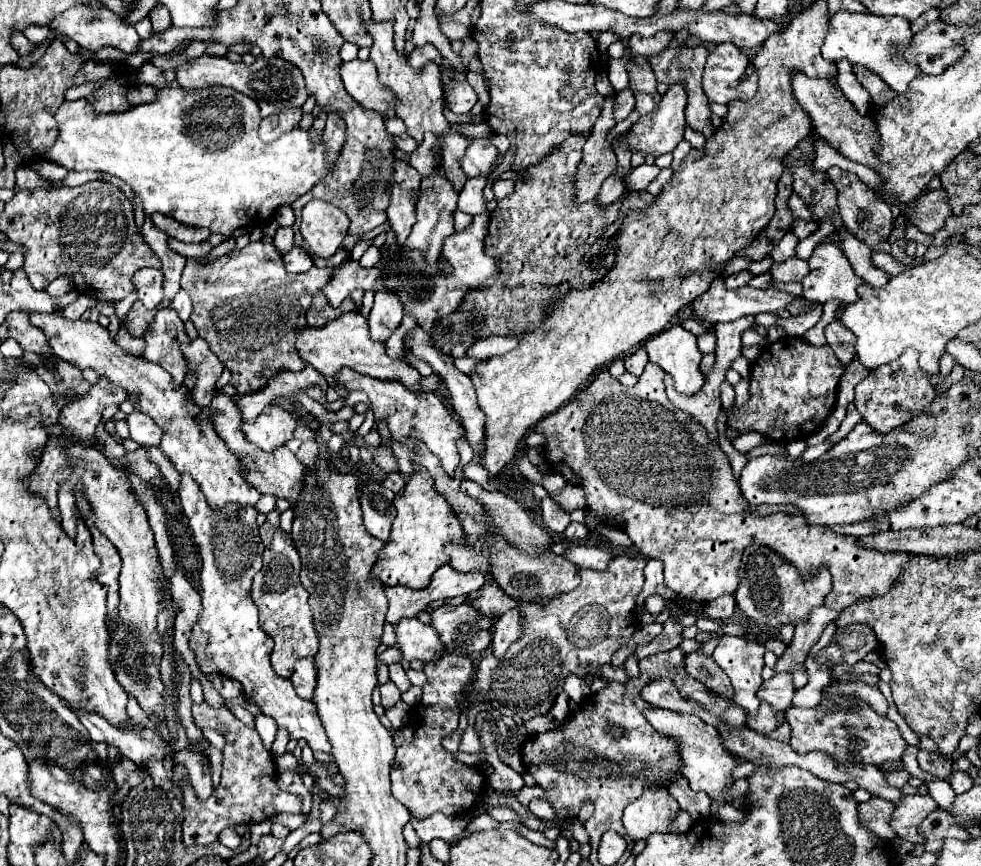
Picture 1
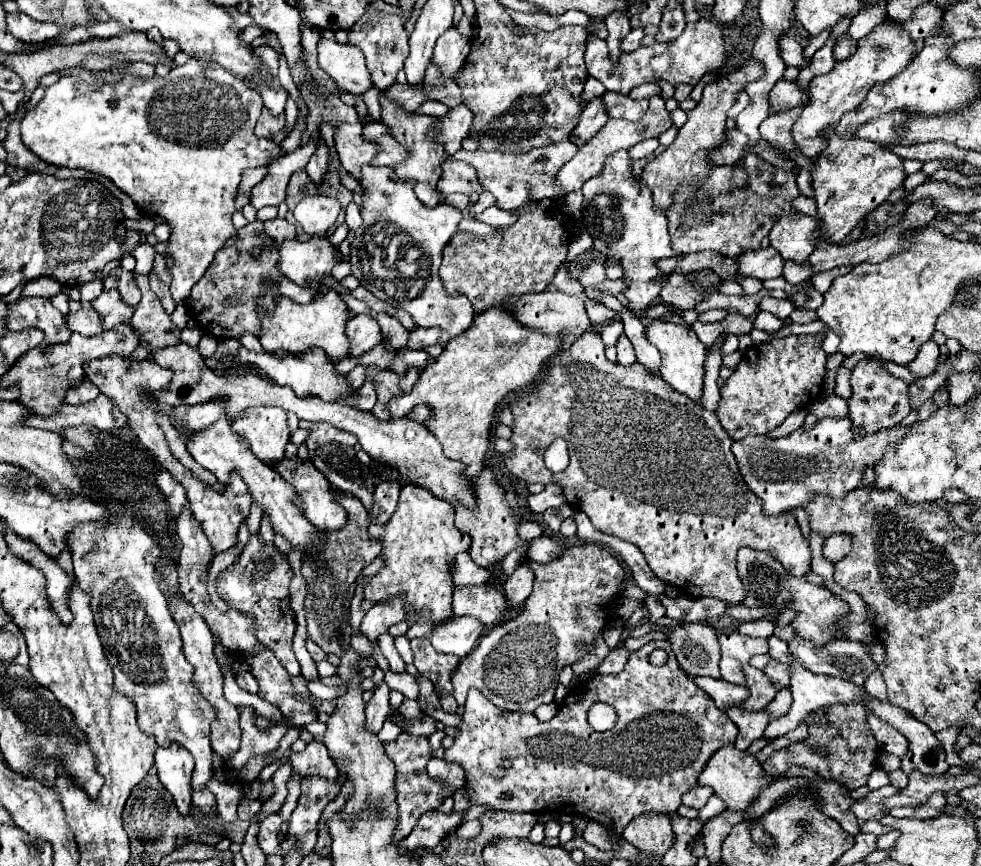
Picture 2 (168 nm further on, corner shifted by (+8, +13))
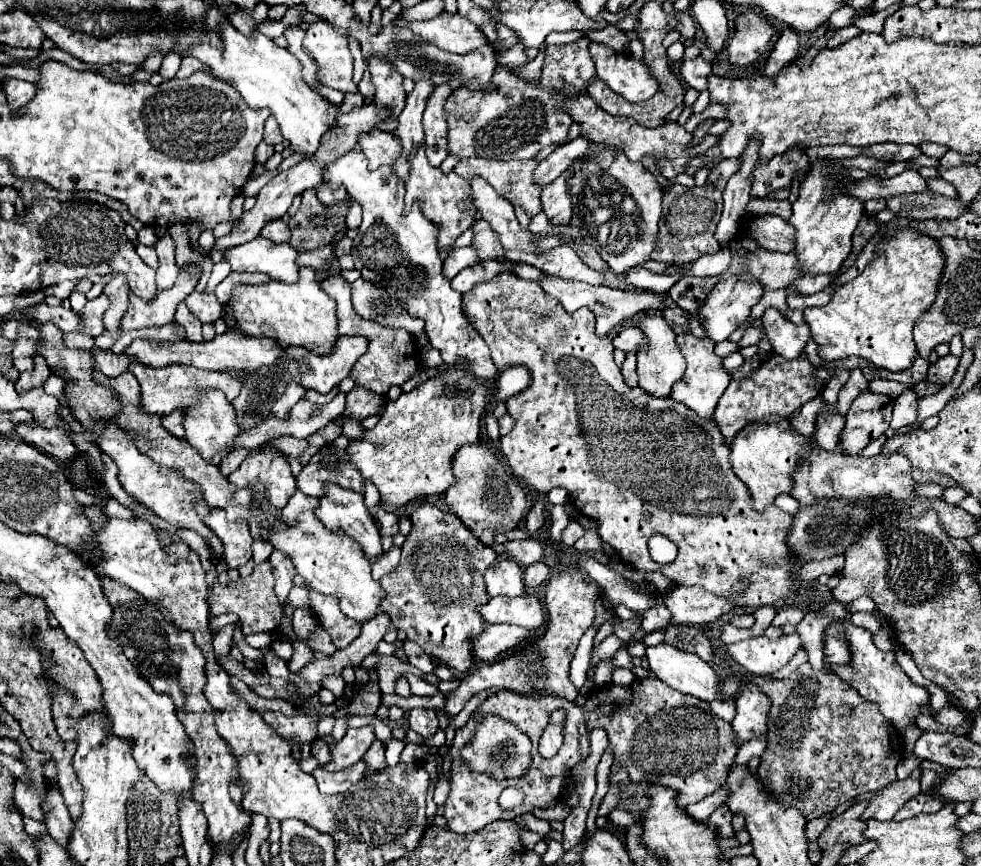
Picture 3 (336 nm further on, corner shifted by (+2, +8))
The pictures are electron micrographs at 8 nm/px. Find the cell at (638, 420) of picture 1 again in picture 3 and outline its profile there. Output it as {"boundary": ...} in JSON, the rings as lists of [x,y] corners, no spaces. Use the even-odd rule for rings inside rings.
{"boundary":[[[508,271],[486,281],[486,283],[480,283],[472,291],[464,293],[464,305],[462,307],[466,309],[466,317],[470,317],[470,323],[474,323],[478,333],[482,333],[482,337],[486,339],[486,343],[492,351],[492,361],[498,367],[498,371],[512,367],[512,365],[522,365],[530,371],[530,377],[532,377],[528,389],[524,389],[518,395],[512,395],[506,401],[508,415],[514,419],[514,427],[506,437],[500,439],[500,443],[502,443],[502,453],[508,459],[508,465],[516,477],[524,479],[528,485],[532,485],[540,493],[548,493],[554,487],[564,487],[568,491],[570,503],[576,507],[576,511],[598,523],[598,535],[602,537],[602,541],[608,543],[626,565],[630,565],[638,571],[660,571],[670,581],[674,581],[676,585],[700,585],[706,591],[714,593],[716,597],[734,601],[738,607],[748,607],[748,609],[758,609],[762,605],[774,605],[788,595],[790,587],[794,585],[794,577],[796,577],[796,571],[794,571],[796,569],[796,565],[794,565],[796,557],[794,557],[792,547],[788,545],[792,517],[788,513],[784,513],[782,509],[778,509],[778,517],[762,517],[754,509],[754,501],[750,497],[748,487],[742,485],[742,481],[736,477],[736,473],[730,467],[730,443],[722,437],[716,421],[698,417],[690,407],[676,403],[672,397],[650,397],[650,393],[646,393],[644,389],[628,387],[624,383],[620,367],[614,363],[614,357],[612,357],[612,351],[614,351],[612,339],[608,335],[602,337],[594,331],[596,317],[594,317],[594,313],[590,313],[590,309],[582,307],[574,313],[566,313],[562,303],[556,297],[550,297],[538,283],[524,281],[524,279],[520,279]],[[654,535],[664,535],[678,547],[678,555],[672,563],[660,565],[660,563],[650,559],[648,541]],[[740,581],[746,581],[748,585],[742,593],[736,593],[734,587]]]}

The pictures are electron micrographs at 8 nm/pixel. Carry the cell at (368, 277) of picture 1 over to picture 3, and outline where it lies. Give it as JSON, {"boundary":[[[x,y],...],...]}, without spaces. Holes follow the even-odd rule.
{"boundary":[[[256,237],[254,241],[228,249],[224,257],[232,265],[232,271],[266,273],[284,283],[298,281],[300,251],[290,243],[274,243],[270,239]]]}

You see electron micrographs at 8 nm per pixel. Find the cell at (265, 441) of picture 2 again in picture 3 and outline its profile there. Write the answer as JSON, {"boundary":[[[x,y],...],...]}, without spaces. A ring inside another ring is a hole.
{"boundary":[[[272,441],[252,449],[242,465],[228,477],[238,489],[252,487],[256,481],[266,485],[266,497],[276,507],[284,507],[296,491],[296,479],[290,471],[288,457],[272,447]]]}

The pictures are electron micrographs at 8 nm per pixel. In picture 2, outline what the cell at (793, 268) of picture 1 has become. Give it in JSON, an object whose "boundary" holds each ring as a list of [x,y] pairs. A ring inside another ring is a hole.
{"boundary":[[[772,246],[752,248],[752,252],[740,252],[740,256],[736,256],[736,264],[738,268],[736,268],[734,280],[738,280],[738,276],[768,280],[768,278],[776,278],[782,274],[784,258]]]}

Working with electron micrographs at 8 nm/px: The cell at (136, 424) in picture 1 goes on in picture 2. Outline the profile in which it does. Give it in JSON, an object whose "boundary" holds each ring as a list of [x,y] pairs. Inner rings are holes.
{"boundary":[[[100,394],[96,400],[90,400],[86,404],[62,404],[60,412],[56,416],[38,416],[34,412],[26,414],[26,424],[34,428],[46,428],[54,432],[62,432],[68,426],[92,426],[98,430],[108,430],[114,428],[114,418],[112,418],[112,406],[114,402]]]}

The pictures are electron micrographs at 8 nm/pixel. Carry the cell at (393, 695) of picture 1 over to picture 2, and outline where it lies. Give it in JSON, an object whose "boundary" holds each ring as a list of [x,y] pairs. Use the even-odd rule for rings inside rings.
{"boundary":[[[386,682],[380,684],[380,688],[374,690],[372,700],[366,704],[366,728],[372,732],[378,732],[386,720],[386,716],[390,714],[390,704],[388,704],[388,694],[390,688],[386,686]]]}

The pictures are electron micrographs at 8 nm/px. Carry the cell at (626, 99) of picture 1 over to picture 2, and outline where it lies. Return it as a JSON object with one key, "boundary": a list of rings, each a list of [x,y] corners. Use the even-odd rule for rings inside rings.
{"boundary":[[[602,98],[592,100],[584,108],[584,112],[580,116],[580,124],[572,132],[574,142],[588,142],[606,124],[606,120],[608,120],[608,114],[606,114],[606,110],[602,106]]]}

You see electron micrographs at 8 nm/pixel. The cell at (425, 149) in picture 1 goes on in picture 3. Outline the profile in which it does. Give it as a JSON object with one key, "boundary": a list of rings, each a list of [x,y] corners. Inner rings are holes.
{"boundary":[[[370,131],[360,135],[360,149],[370,161],[370,169],[378,169],[382,165],[394,165],[394,161],[402,155],[402,145],[394,133],[388,131]]]}

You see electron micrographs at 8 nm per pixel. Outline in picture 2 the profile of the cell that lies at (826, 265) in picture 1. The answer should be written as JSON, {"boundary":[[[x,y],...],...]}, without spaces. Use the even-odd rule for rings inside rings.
{"boundary":[[[806,214],[782,216],[768,234],[772,248],[776,248],[784,260],[806,262],[816,248],[816,218]]]}

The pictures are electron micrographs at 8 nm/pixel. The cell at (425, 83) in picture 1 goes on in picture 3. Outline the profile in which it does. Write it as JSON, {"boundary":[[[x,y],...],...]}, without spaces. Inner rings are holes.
{"boundary":[[[422,143],[408,157],[410,171],[408,171],[408,179],[404,181],[404,185],[406,185],[406,203],[412,203],[414,199],[418,199],[422,213],[430,221],[440,225],[438,247],[452,247],[454,241],[458,239],[458,235],[472,225],[474,213],[476,213],[476,209],[474,209],[472,201],[470,201],[468,181],[464,177],[460,177],[458,173],[454,173],[454,171],[444,173],[440,167],[430,165],[424,151],[426,151],[426,145]]]}

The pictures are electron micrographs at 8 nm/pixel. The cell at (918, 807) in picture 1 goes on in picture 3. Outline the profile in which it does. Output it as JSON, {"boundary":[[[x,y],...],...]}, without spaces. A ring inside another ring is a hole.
{"boundary":[[[860,801],[856,803],[854,807],[846,809],[844,813],[840,813],[838,817],[832,819],[832,823],[824,829],[824,833],[820,835],[820,845],[828,845],[828,843],[852,843],[852,845],[858,845],[858,843],[866,843],[866,835],[864,835],[864,829],[866,829],[866,821],[860,819],[860,815],[864,813],[864,809],[868,807],[870,801]]]}

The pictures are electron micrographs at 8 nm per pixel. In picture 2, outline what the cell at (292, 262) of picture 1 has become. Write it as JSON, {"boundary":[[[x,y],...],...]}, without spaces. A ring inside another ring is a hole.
{"boundary":[[[276,218],[276,220],[268,220],[268,222],[264,222],[264,224],[266,224],[266,230],[264,230],[264,232],[266,232],[270,238],[278,240],[278,242],[294,240],[294,238],[296,238],[296,228],[294,228],[294,224],[290,224],[288,220]]]}

